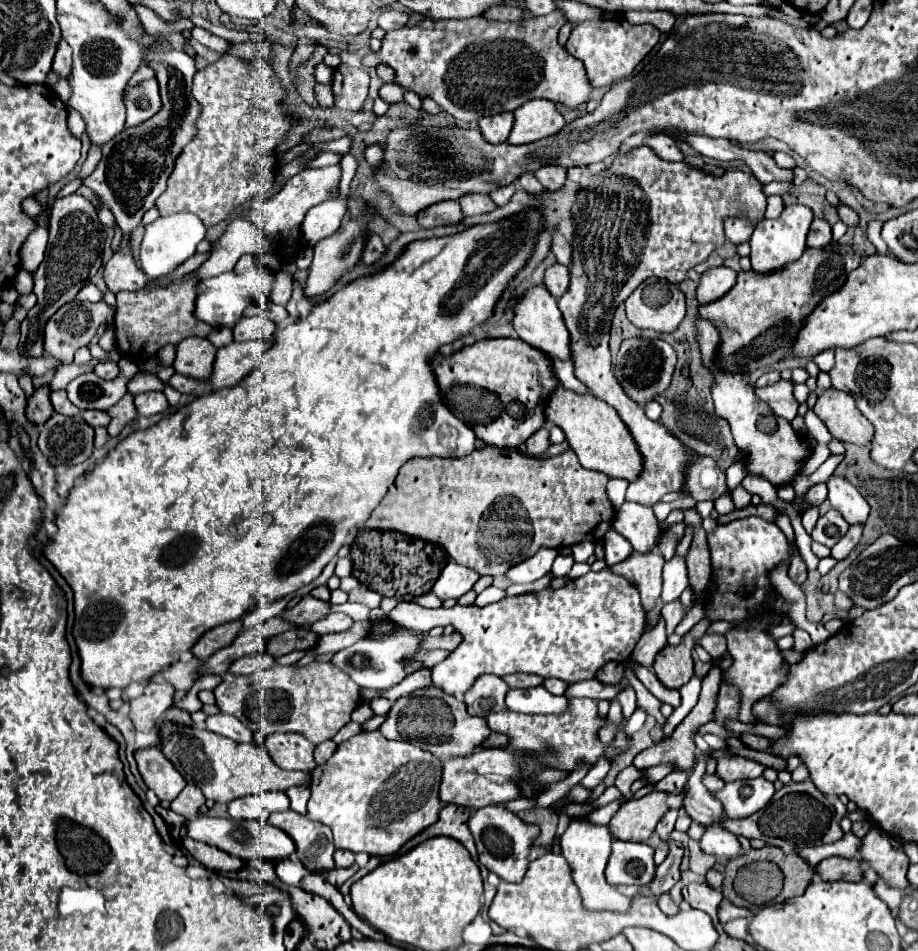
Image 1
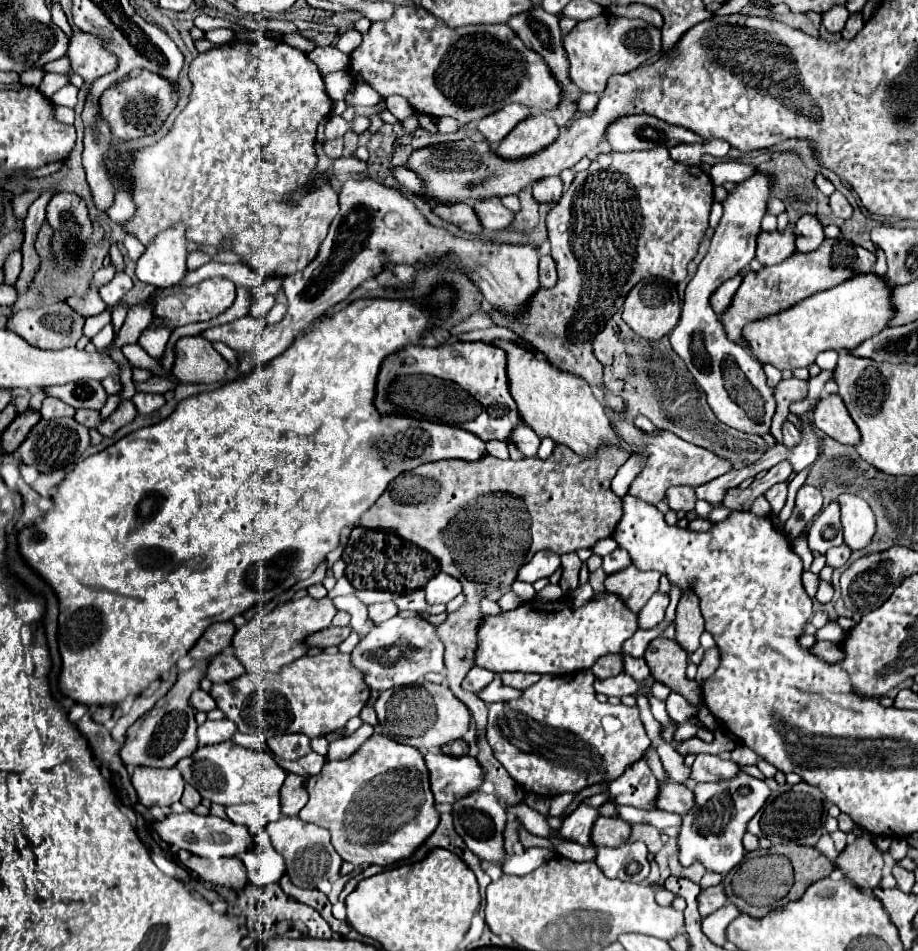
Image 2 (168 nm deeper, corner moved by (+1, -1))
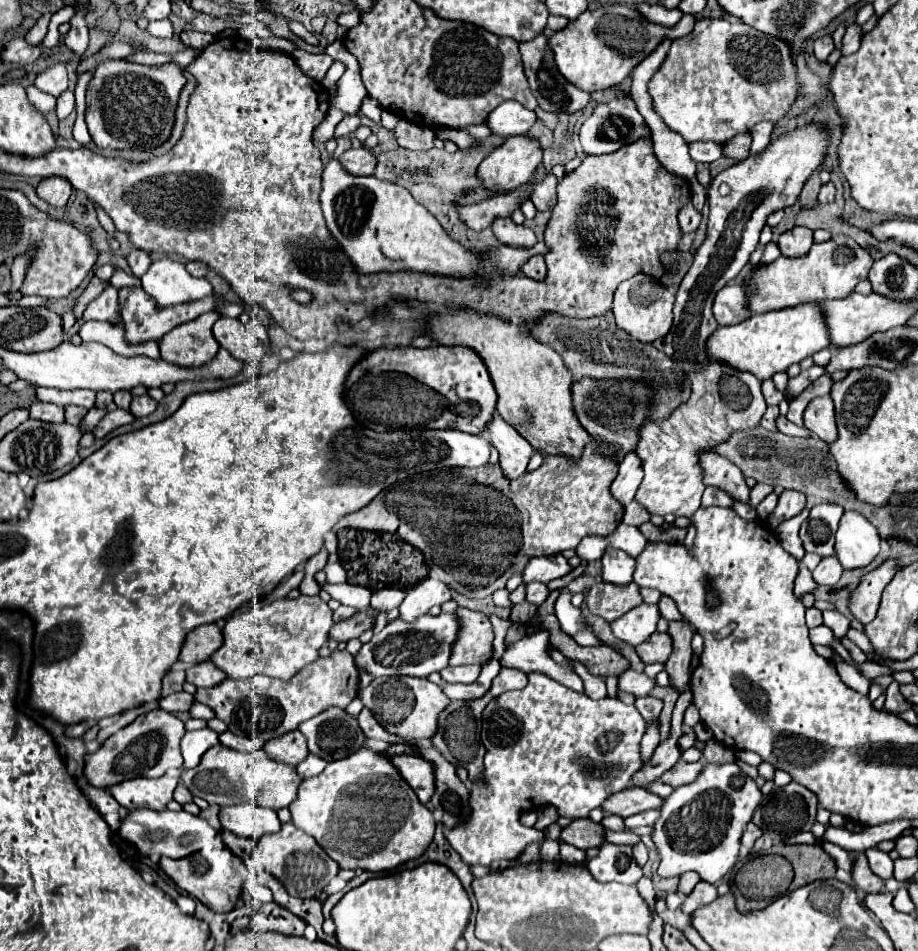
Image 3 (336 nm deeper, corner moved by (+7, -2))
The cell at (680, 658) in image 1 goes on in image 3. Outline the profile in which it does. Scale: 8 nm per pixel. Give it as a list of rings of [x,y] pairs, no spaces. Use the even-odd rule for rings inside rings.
[[[655,632],[649,636],[649,640],[645,640],[643,644],[637,646],[637,654],[645,664],[651,662],[661,662],[665,664],[665,660],[671,654],[671,646],[673,640],[667,636],[667,632]]]

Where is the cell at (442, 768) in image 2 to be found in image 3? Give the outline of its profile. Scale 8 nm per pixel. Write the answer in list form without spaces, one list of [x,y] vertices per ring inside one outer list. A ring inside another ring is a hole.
[[[413,754],[393,756],[391,760],[397,772],[401,772],[401,778],[417,792],[421,804],[427,804],[433,796],[433,766]]]

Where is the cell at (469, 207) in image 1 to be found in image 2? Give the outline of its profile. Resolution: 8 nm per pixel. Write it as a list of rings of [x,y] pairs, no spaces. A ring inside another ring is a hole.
[[[483,199],[475,203],[475,213],[479,215],[481,225],[487,231],[495,231],[495,229],[505,229],[511,219],[513,219],[513,211],[509,211],[507,207],[501,205],[499,199]]]

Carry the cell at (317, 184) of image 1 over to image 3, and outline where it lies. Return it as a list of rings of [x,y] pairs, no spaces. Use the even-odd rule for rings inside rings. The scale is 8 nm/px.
[[[355,148],[355,150],[347,150],[339,162],[343,164],[345,170],[349,170],[351,174],[357,174],[357,176],[369,176],[373,174],[375,170],[375,164],[377,164],[377,158],[375,154],[369,150],[369,148]]]

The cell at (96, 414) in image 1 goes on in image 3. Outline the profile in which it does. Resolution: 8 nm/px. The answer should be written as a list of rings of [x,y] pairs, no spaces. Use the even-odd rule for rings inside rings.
[[[69,406],[69,408],[65,408],[65,420],[67,420],[69,424],[73,424],[73,426],[77,426],[77,424],[83,420],[85,414],[87,414],[87,410],[85,410],[85,408],[79,408],[79,406]]]

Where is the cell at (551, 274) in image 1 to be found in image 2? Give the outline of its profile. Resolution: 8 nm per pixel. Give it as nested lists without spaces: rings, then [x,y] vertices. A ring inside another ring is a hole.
[[[543,255],[539,259],[539,279],[545,289],[551,289],[557,283],[557,263],[551,255]]]

